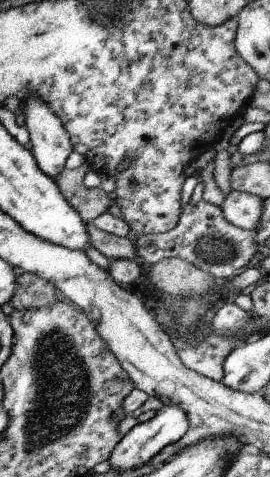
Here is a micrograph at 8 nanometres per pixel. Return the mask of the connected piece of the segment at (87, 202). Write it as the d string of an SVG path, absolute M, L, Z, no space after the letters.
M84 162L74 169L63 168L51 180L57 185L60 195L75 210L84 223L91 222L96 216L106 211L113 201L100 187L88 189L82 179L91 168Z

